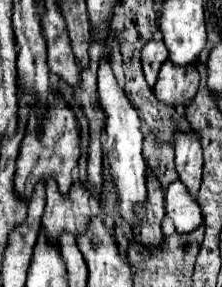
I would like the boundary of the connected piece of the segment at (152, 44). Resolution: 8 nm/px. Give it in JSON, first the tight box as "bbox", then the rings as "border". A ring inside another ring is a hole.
{"bbox":[140,39,168,87],"border":[[[152,39],[142,47],[140,61],[142,61],[142,69],[144,69],[144,75],[146,75],[146,81],[150,87],[156,83],[158,71],[166,59],[168,59],[168,51],[166,51],[166,45],[162,41]]]}

